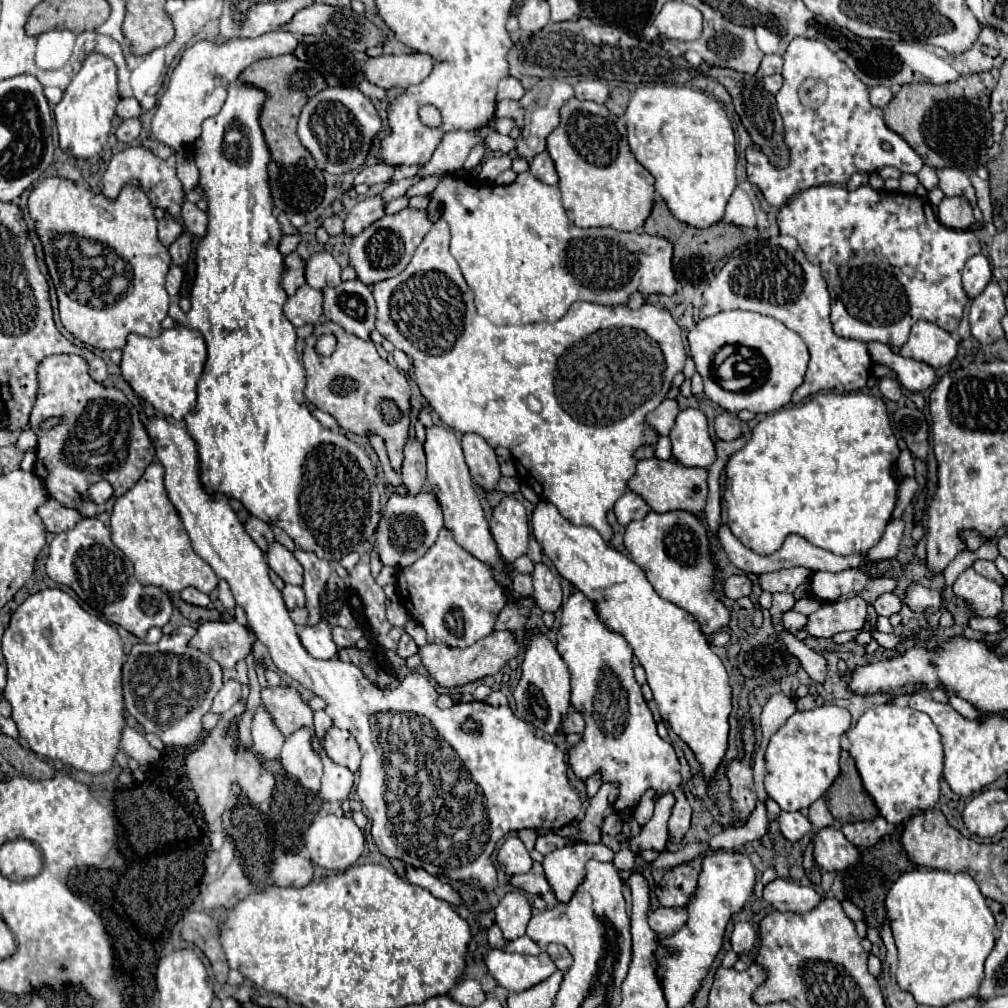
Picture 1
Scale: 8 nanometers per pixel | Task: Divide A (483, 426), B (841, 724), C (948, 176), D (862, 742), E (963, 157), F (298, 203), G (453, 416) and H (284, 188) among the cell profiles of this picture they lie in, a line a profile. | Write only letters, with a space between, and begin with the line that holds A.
A G
B
C
D
E
F H

